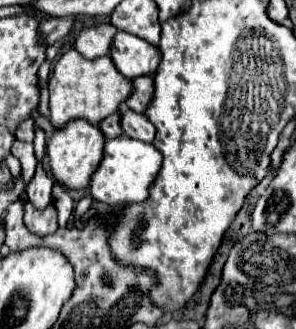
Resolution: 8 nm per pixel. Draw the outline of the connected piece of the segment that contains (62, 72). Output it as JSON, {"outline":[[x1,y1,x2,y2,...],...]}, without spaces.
{"outline":[[68,49,56,61,48,89,50,89,50,123,56,129,62,129,70,119,78,117,98,125,102,119,118,111,118,105,126,101,128,95,134,91,134,85,114,67,110,57,84,59,76,49]]}

